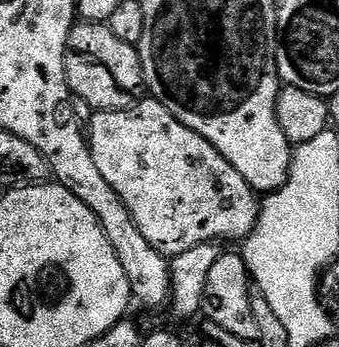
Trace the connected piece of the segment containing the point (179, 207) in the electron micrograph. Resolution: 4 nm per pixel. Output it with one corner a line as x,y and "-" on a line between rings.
140,99
127,109
92,112
89,144
93,163
97,163
97,171
101,171
105,183
117,191
129,215
133,215
133,223
137,223
141,235
153,243
161,256
170,259
208,243
239,243
255,229
255,190
249,187
249,183
245,183
245,179
241,179
241,175
237,175
235,168
206,139
197,135
197,131
182,125
161,102

